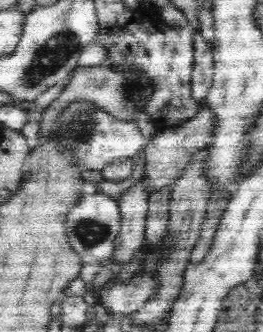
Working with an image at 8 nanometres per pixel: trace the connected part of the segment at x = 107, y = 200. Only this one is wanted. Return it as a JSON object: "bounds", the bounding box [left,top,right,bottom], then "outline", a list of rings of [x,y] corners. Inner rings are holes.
{"bounds":[64,192,122,262],"outline":[[[102,192],[82,195],[72,210],[69,210],[68,218],[64,221],[65,235],[68,236],[72,249],[81,257],[90,255],[98,262],[107,260],[114,252],[121,227],[122,217],[118,201]]]}

